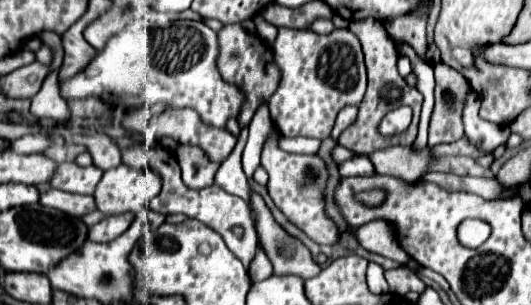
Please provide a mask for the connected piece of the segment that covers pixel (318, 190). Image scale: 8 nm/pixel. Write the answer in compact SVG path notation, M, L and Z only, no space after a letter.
M278 135L270 137L262 151L262 167L268 171L268 195L274 205L286 215L290 223L302 229L312 241L318 245L334 245L338 241L336 225L324 213L324 185L328 179L328 171L324 161L318 155L294 155L278 149Z

